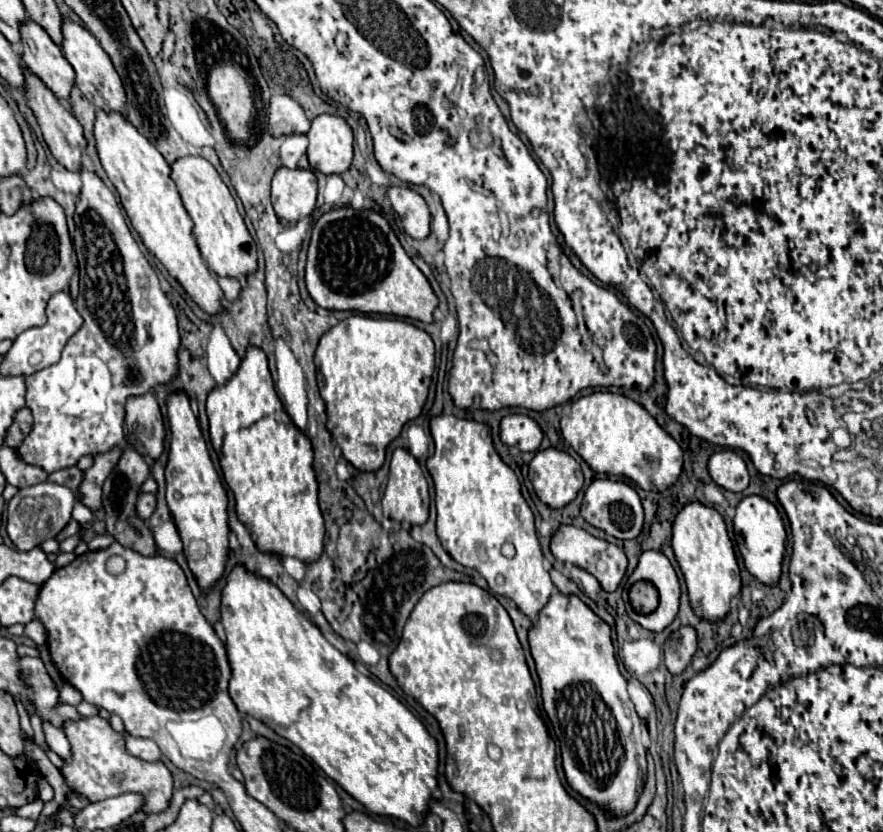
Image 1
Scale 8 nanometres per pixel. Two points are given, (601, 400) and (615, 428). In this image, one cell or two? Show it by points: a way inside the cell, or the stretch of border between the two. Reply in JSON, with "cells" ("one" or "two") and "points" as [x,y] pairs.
{"cells":"one","points":[[605,414]]}

